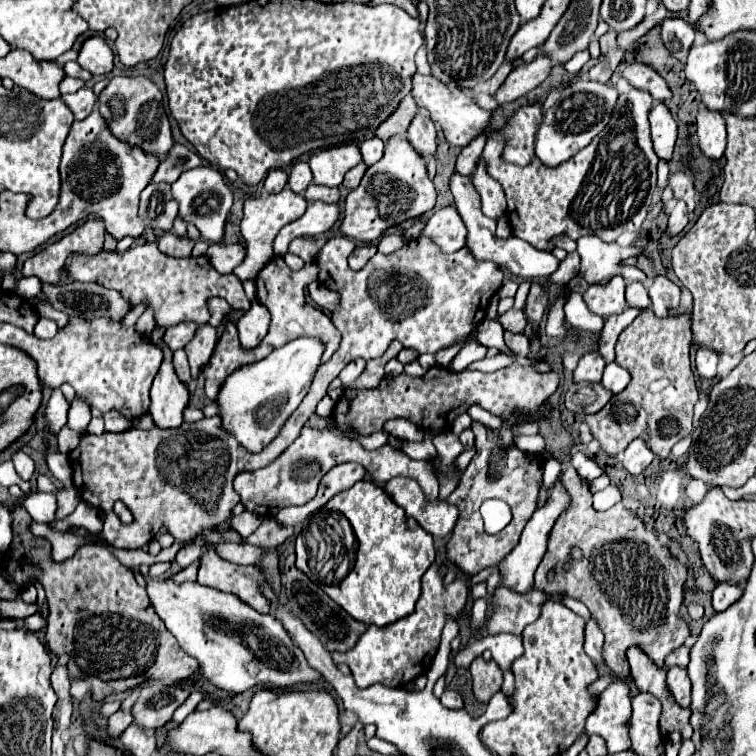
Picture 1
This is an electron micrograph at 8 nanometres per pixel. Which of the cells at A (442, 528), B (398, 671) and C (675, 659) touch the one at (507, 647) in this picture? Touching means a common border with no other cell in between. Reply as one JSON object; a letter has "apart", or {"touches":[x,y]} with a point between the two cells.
{"A":"apart","B":"apart","C":"apart"}

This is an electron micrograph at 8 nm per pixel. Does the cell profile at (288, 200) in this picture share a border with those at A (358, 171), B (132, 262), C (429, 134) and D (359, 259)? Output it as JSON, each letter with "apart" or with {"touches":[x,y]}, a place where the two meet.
{"A":"apart","B":{"touches":[237,278]},"C":"apart","D":"apart"}

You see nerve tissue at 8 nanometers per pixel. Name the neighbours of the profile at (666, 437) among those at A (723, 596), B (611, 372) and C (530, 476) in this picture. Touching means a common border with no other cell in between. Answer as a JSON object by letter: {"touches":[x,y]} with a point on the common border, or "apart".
{"A":"apart","B":{"touches":[627,371]},"C":"apart"}

